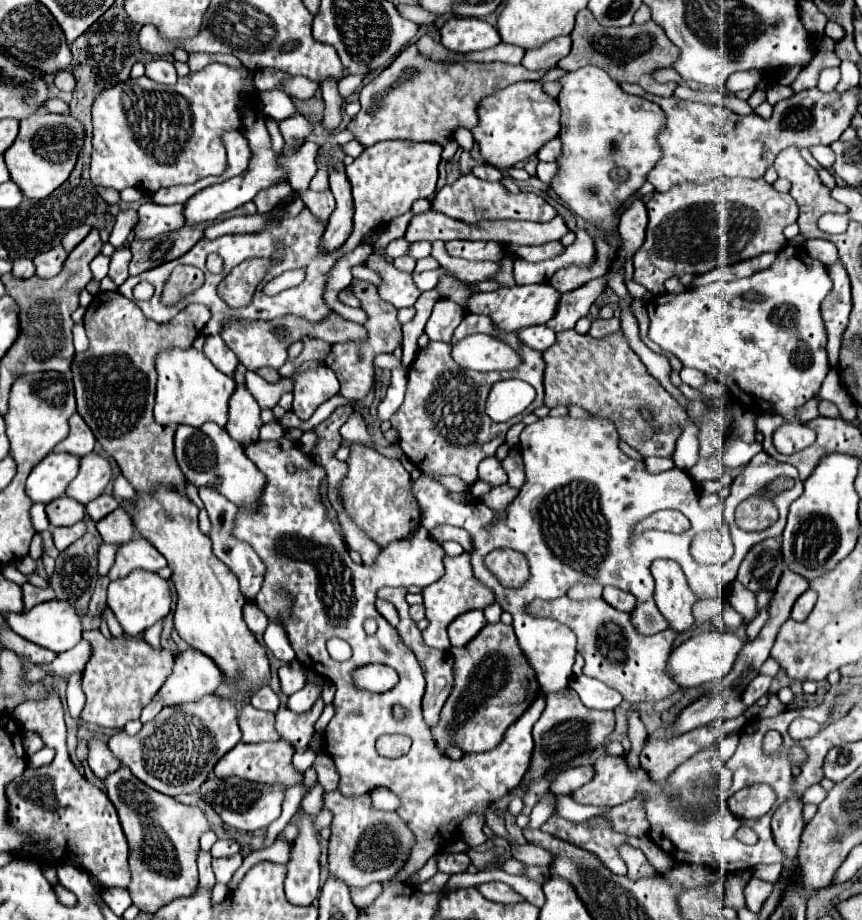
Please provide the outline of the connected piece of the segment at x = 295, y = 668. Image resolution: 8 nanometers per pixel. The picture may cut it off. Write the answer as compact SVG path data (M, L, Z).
M290 662L286 666L282 666L278 670L281 691L290 696L294 692L298 692L300 688L304 688L304 670L300 666L300 662Z

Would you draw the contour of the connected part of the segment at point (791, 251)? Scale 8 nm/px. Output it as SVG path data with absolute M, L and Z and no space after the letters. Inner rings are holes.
M786 246L770 268L750 278L712 282L662 298L654 296L646 304L650 316L648 338L678 356L684 366L722 382L738 402L780 414L786 424L776 430L774 446L780 454L794 454L816 440L816 434L798 420L796 408L818 394L830 370L826 330L820 316L820 304L830 290L832 280L826 266L808 258L802 246ZM748 290L760 292L764 300L744 300L742 296Z

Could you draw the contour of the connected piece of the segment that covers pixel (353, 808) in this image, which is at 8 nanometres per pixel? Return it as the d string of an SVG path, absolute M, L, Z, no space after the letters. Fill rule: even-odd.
M338 790L324 792L324 808L332 812L332 824L330 824L330 844L328 844L328 868L330 876L344 882L348 888L364 888L372 882L388 882L396 876L396 872L404 866L410 846L414 844L414 836L404 826L398 814L394 812L378 812L370 808L370 794L362 794L358 798L346 798Z

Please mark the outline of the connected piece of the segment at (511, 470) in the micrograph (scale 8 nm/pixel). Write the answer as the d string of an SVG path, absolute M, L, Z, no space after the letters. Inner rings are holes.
M510 450L510 454L502 460L502 468L508 474L508 486L520 490L524 484L524 464L518 450Z

